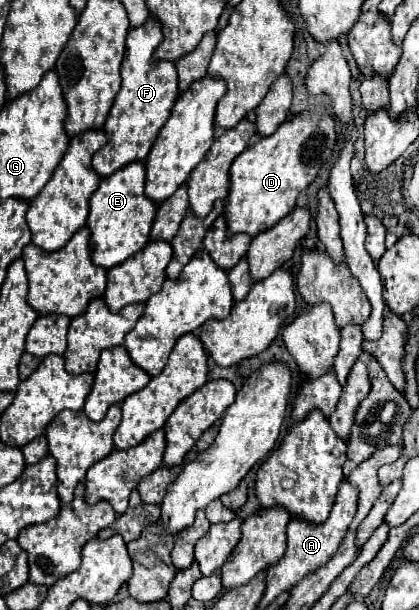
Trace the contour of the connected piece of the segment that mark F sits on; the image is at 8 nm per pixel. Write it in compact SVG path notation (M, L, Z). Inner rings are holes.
M153 17L147 19L141 27L135 27L127 33L127 51L121 67L121 91L109 111L109 117L103 125L107 133L107 145L93 155L93 167L101 177L119 171L131 161L145 161L161 127L171 113L175 99L179 95L179 77L171 61L155 61L153 53L163 41L161 23Z

